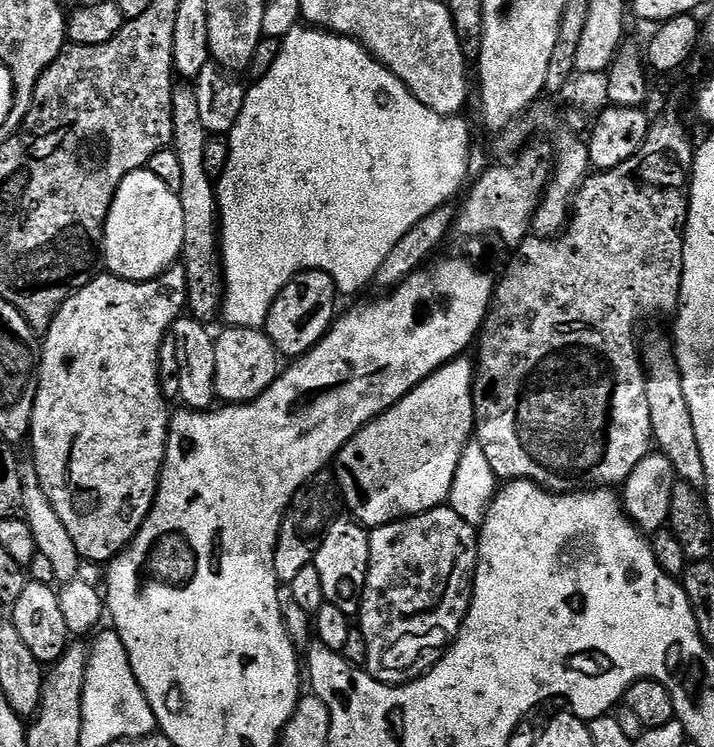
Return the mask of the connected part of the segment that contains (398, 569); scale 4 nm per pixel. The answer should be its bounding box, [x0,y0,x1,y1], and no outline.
[358,506,478,684]

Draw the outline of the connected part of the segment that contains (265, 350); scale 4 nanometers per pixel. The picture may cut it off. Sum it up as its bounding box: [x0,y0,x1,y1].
[214,327,282,405]

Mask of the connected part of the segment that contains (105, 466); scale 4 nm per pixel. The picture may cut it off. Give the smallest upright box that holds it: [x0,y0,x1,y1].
[32,266,188,565]

